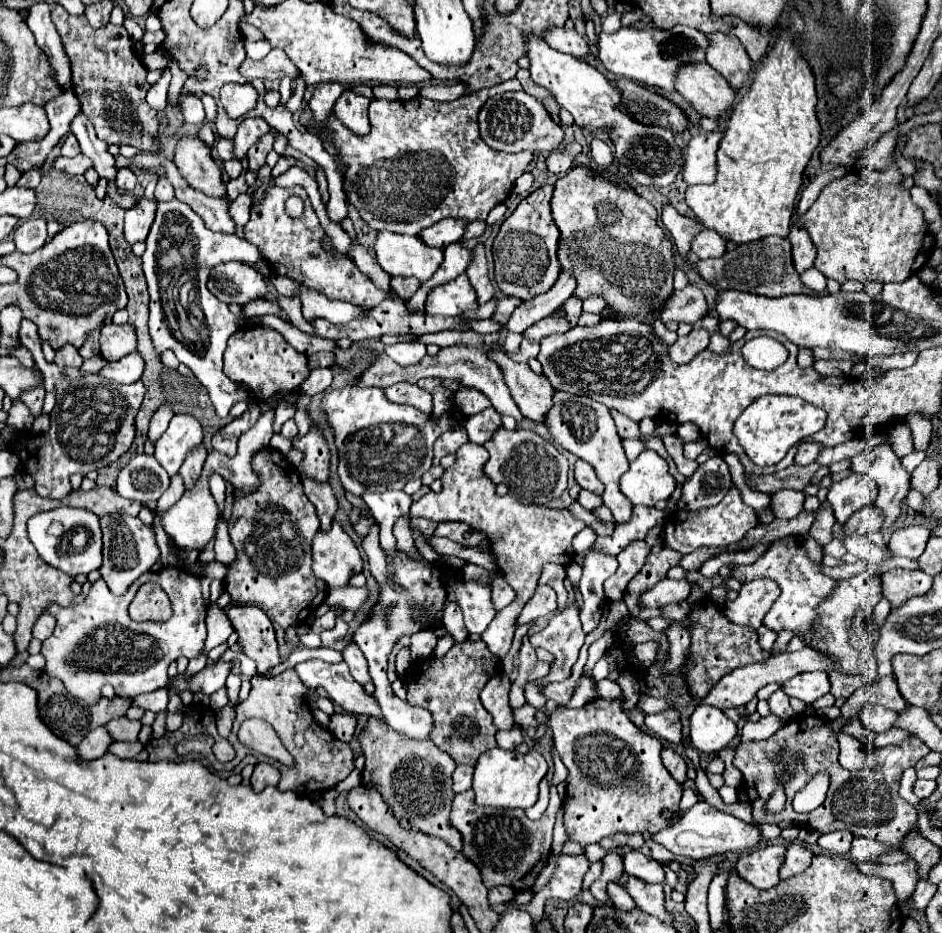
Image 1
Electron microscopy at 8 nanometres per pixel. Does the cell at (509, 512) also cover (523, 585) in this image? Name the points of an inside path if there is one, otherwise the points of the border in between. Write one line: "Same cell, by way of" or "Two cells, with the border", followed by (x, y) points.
Same cell, by way of (513, 549)

